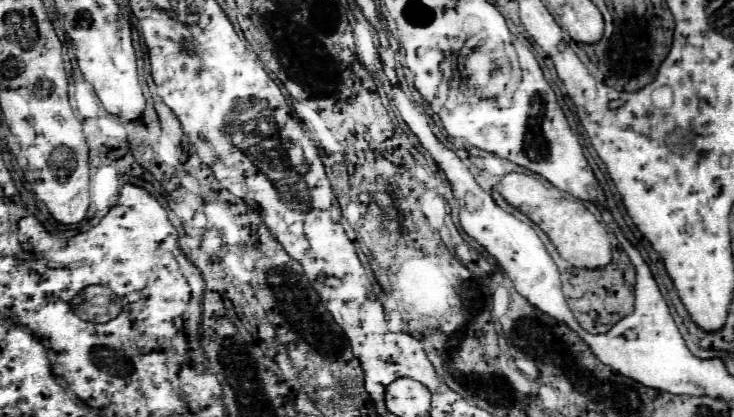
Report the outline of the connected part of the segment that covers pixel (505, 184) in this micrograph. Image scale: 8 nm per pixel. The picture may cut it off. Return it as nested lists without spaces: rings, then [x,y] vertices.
[[[506,174],[498,186],[498,192],[504,196],[506,202],[510,202],[514,208],[526,214],[534,224],[538,224],[548,234],[558,254],[574,268],[594,270],[610,264],[612,248],[610,248],[608,232],[604,224],[598,222],[598,218],[580,200],[552,198],[548,186],[542,180],[534,178],[532,174]]]

